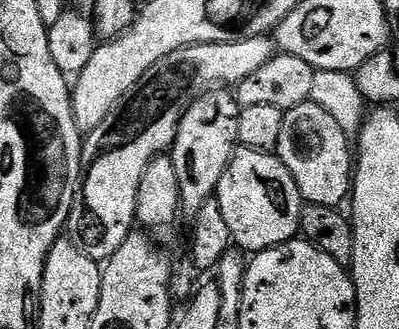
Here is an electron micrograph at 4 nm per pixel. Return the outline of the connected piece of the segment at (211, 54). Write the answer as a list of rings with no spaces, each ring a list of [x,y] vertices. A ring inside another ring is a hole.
[[[271,37],[237,38],[227,42],[200,42],[196,46],[178,48],[178,52],[170,52],[154,68],[150,68],[137,84],[135,93],[127,100],[119,103],[115,111],[98,128],[87,131],[83,139],[84,151],[80,161],[80,186],[74,196],[72,211],[66,227],[67,237],[86,256],[97,260],[107,260],[122,244],[128,235],[133,233],[136,222],[136,197],[142,184],[142,176],[152,159],[171,151],[172,142],[176,138],[176,128],[189,104],[217,88],[232,88],[237,82],[246,80],[250,72],[258,72],[262,64],[272,59],[278,47]]]

